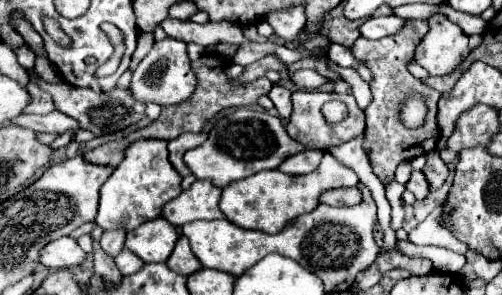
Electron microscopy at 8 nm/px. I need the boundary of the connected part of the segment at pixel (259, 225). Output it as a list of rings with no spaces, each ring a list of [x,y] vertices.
[[[324,153],[320,167],[308,175],[286,175],[274,169],[274,171],[260,171],[256,175],[230,183],[228,187],[222,189],[220,211],[226,215],[230,223],[242,229],[278,233],[284,229],[288,221],[296,219],[302,213],[312,211],[318,205],[318,197],[322,191],[336,187],[354,187],[356,183],[358,177],[354,175],[354,171],[350,171],[350,167],[344,167],[344,163],[340,163],[334,155]]]

